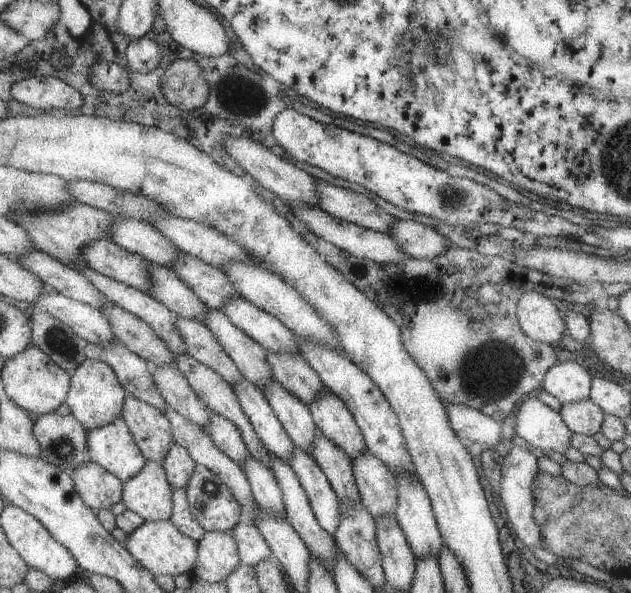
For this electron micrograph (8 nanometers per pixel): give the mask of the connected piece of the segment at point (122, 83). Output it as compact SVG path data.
M98 62L92 68L90 82L96 88L111 93L128 92L132 88L129 69L119 64L110 64L110 62Z

